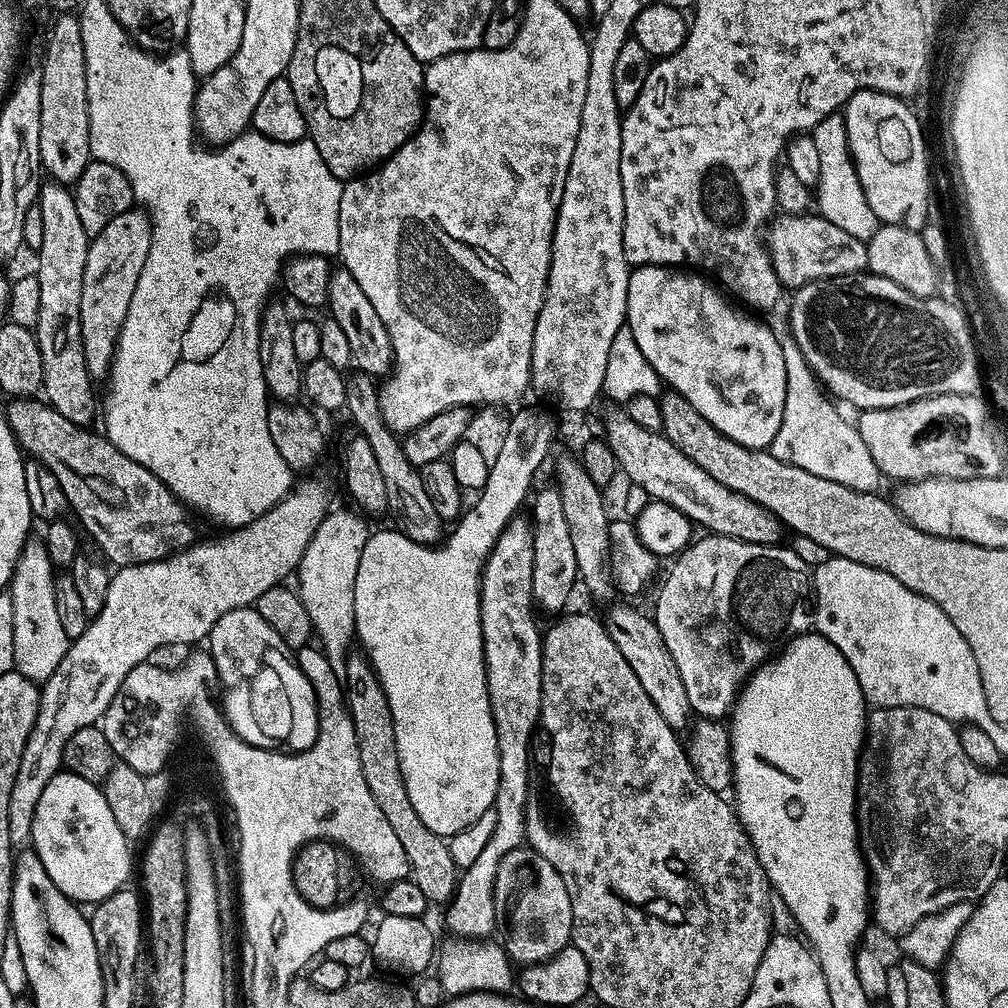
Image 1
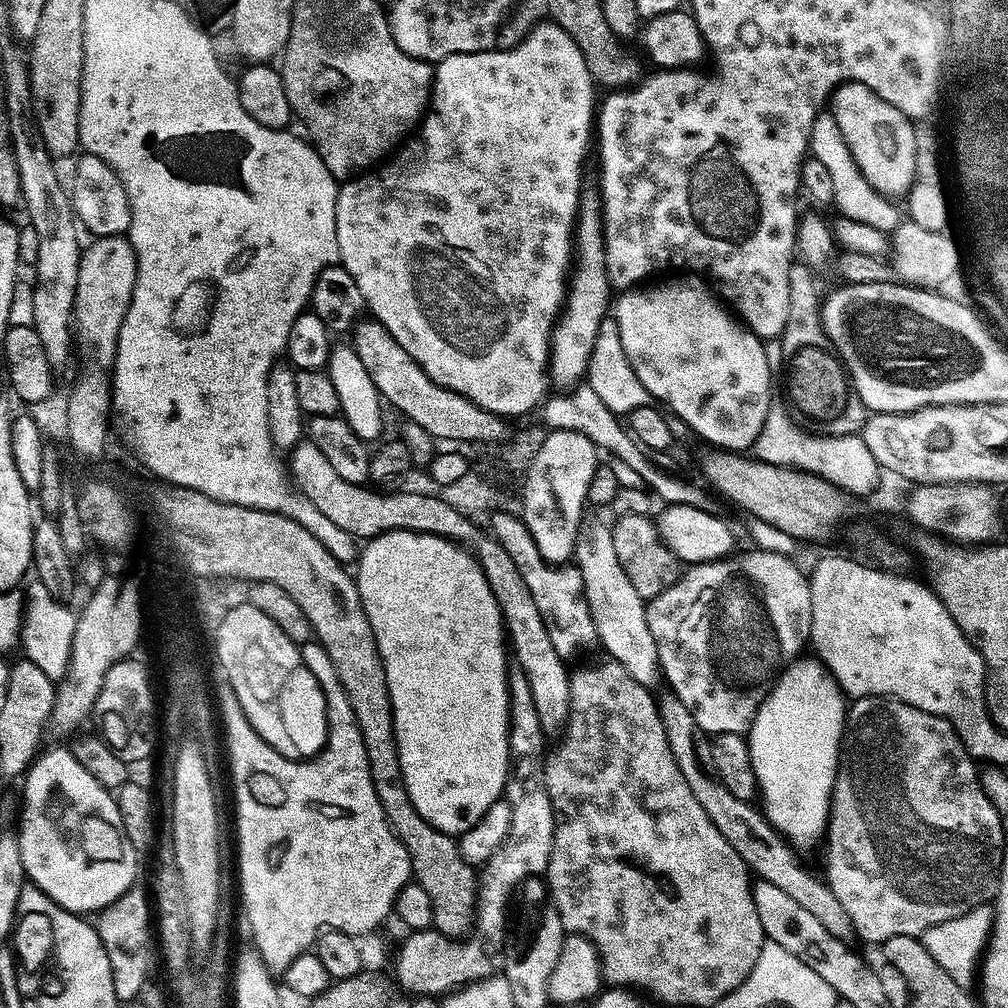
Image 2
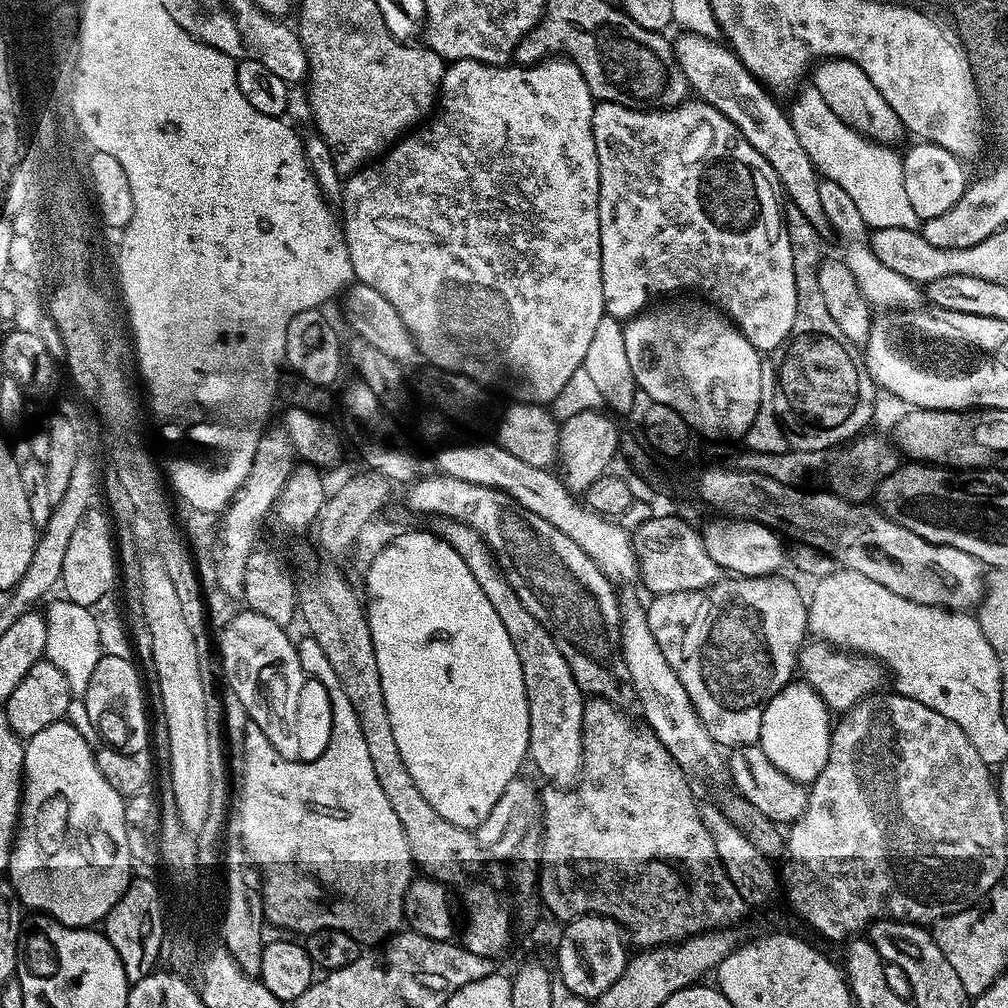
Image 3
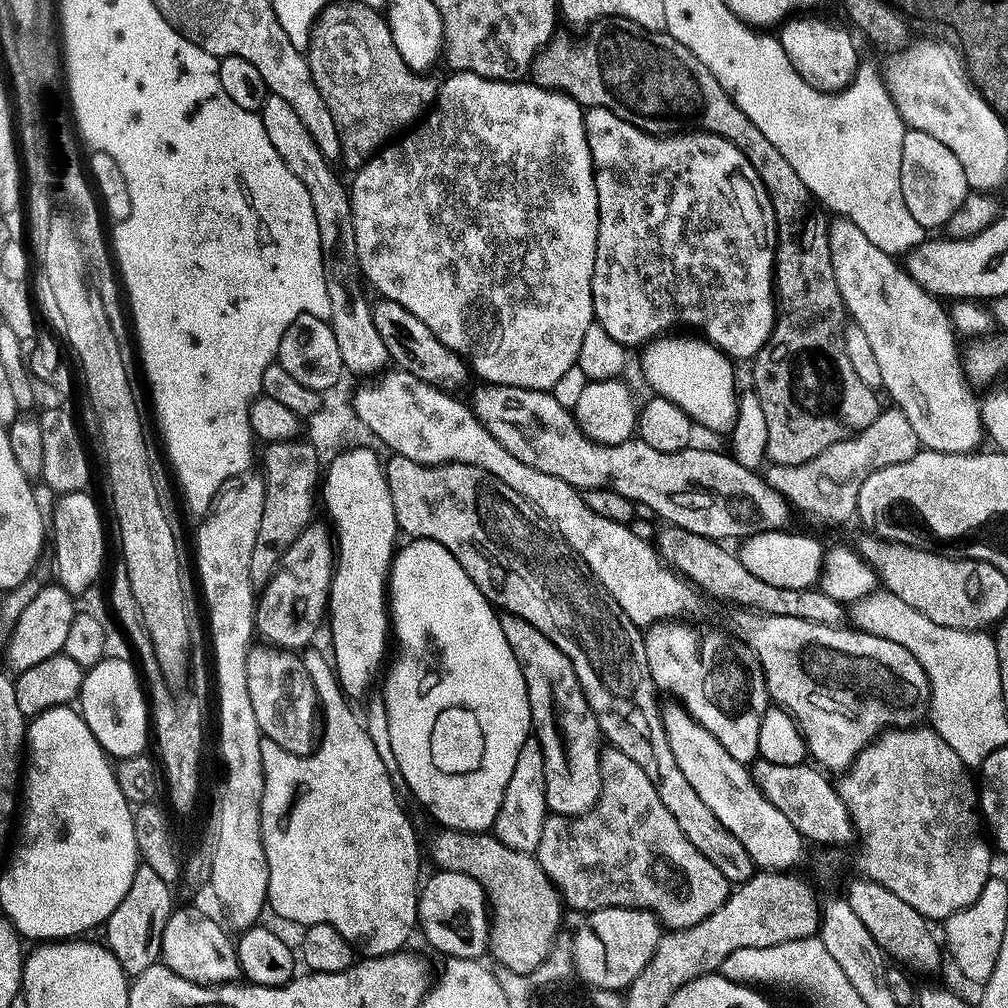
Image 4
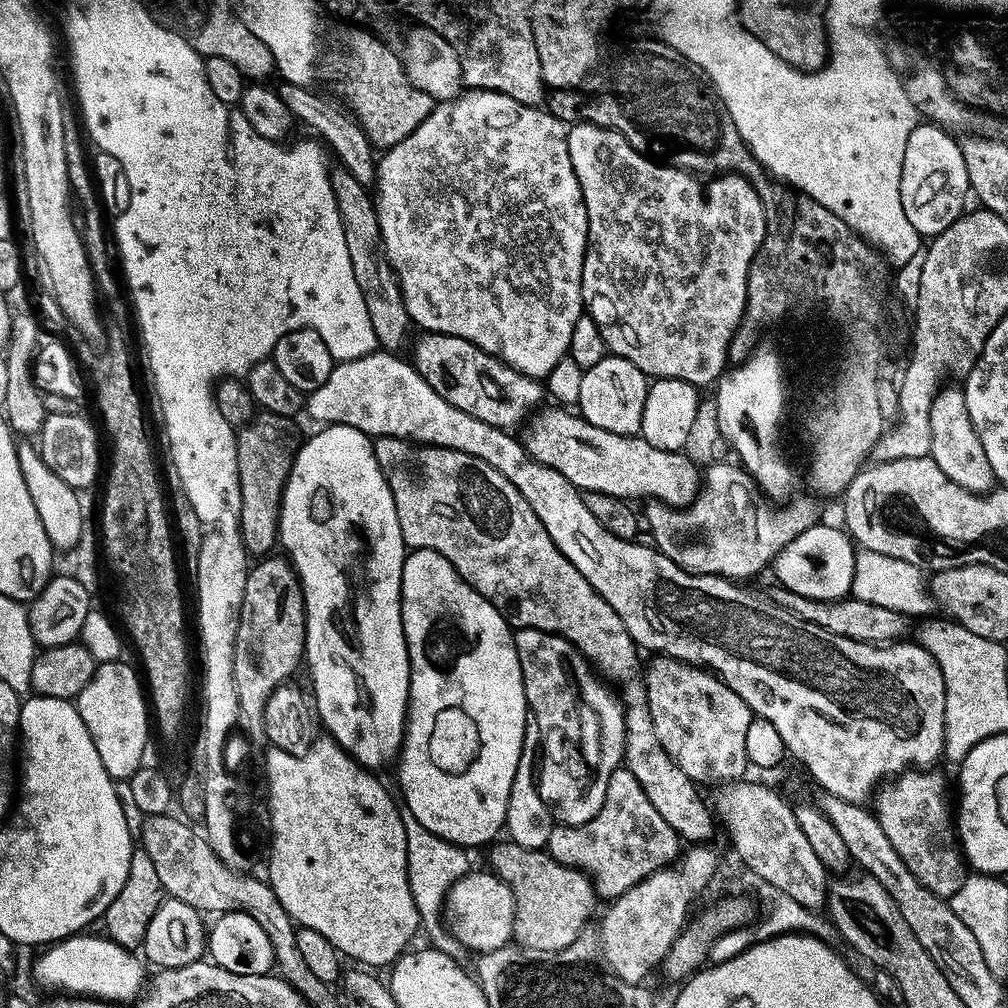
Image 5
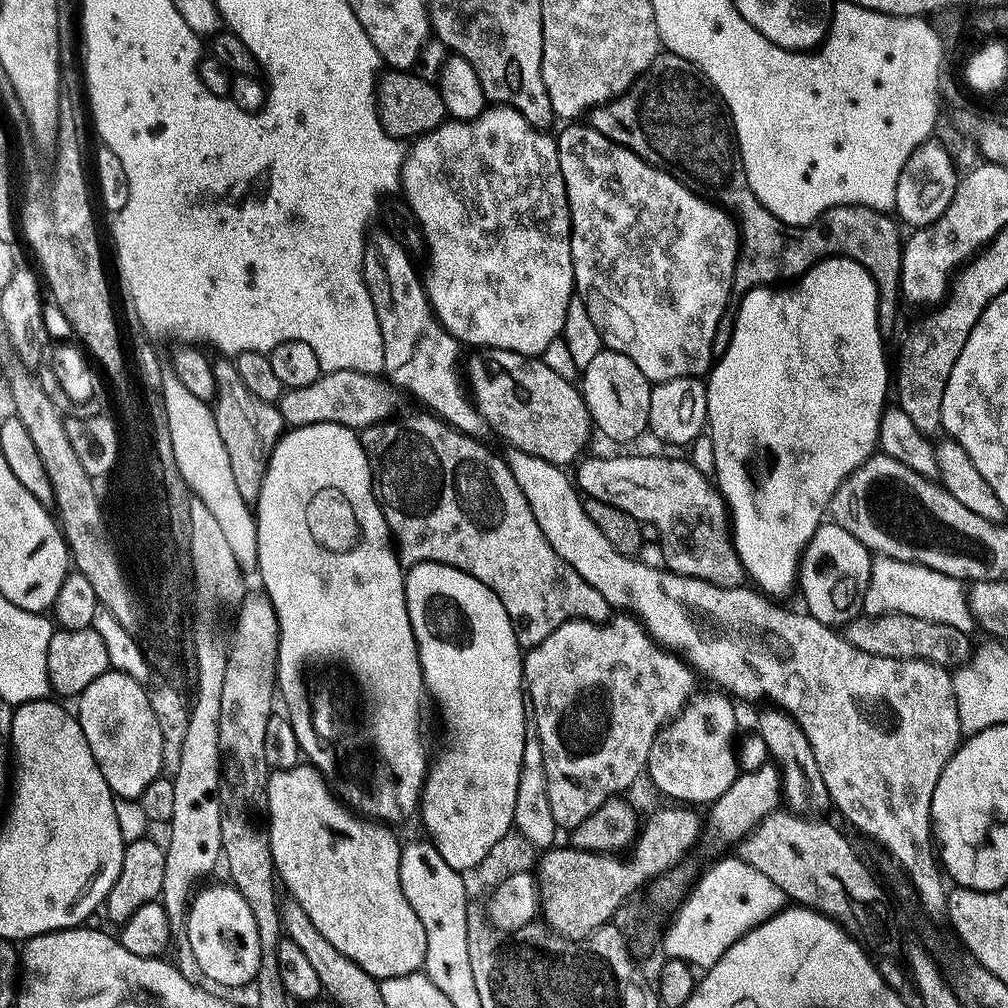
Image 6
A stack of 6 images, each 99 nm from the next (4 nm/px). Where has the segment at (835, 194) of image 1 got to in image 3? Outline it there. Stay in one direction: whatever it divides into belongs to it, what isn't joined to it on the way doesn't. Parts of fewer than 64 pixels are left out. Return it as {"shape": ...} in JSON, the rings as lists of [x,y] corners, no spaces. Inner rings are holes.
{"shape":[[[815,90],[799,93],[800,101],[790,108],[790,117],[802,147],[809,152],[813,166],[821,177],[836,182],[850,194],[850,199],[858,206],[859,213],[867,222],[869,229],[885,228],[894,230],[917,231],[922,221],[910,206],[909,195],[903,182],[904,162],[901,153],[892,146],[881,146],[856,132],[826,102],[822,102],[822,94]]]}

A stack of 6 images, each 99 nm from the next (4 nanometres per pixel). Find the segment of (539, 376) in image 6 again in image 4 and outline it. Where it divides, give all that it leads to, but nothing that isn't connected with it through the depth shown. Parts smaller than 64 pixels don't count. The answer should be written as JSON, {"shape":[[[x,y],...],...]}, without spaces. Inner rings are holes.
{"shape":[[[381,299],[372,310],[374,326],[378,326],[378,334],[382,334],[382,342],[386,342],[386,350],[390,354],[392,364],[401,372],[414,374],[422,382],[434,386],[438,390],[449,394],[460,394],[460,391],[468,384],[470,377],[470,365],[461,356],[454,354],[410,310],[398,306],[398,302]]]}

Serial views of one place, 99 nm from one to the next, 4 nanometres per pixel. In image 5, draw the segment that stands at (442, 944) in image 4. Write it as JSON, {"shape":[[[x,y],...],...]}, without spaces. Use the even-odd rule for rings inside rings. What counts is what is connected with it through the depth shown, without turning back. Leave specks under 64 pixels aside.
{"shape":[[[469,871],[453,886],[444,904],[443,923],[450,935],[460,943],[461,949],[468,948],[475,954],[485,956],[509,947],[516,934],[516,899],[514,890],[491,871]]]}

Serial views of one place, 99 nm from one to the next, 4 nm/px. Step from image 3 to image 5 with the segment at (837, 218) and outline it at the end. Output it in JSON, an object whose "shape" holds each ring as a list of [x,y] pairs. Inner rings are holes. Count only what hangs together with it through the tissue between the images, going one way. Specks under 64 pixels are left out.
{"shape":[[[945,387],[936,396],[931,410],[932,455],[931,459],[956,485],[976,495],[988,495],[995,491],[998,481],[990,460],[983,449],[981,439],[974,430],[970,412],[966,407],[963,389]]]}

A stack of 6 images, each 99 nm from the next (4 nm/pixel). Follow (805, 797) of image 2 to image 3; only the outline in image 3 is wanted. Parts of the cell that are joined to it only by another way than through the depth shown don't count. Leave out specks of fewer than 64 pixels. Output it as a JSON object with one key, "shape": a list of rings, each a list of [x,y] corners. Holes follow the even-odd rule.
{"shape":[[[794,682],[784,688],[768,704],[766,714],[763,715],[759,747],[766,751],[766,756],[770,758],[770,762],[773,762],[774,766],[782,770],[790,779],[810,786],[816,782],[822,771],[831,763],[834,728],[830,719],[832,719],[832,714],[826,707],[824,700],[807,684]]]}

